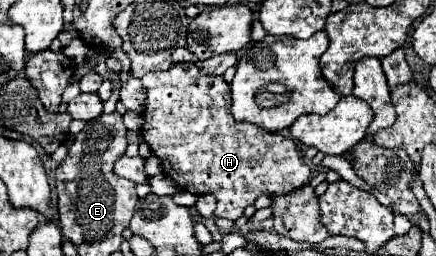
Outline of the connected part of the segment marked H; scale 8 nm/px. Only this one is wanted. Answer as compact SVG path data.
M173 63L171 69L167 71L151 71L151 73L145 73L145 77L141 79L145 91L147 91L147 103L145 103L145 123L143 123L143 129L141 129L141 135L145 139L145 143L151 147L151 151L161 159L161 165L163 165L163 171L165 175L169 175L183 191L189 191L193 195L215 195L217 199L217 211L215 215L217 217L225 217L225 219L237 219L243 215L245 207L251 205L255 201L257 195L275 195L275 193L287 193L287 191L293 191L297 187L303 187L309 179L311 179L311 169L309 165L303 161L303 155L297 147L297 143L291 139L291 137L285 137L281 133L267 133L263 131L261 127L255 127L253 123L243 123L243 121L235 121L231 111L229 111L229 105L231 105L231 87L229 83L221 77L221 75L203 75L199 65L197 63Z

